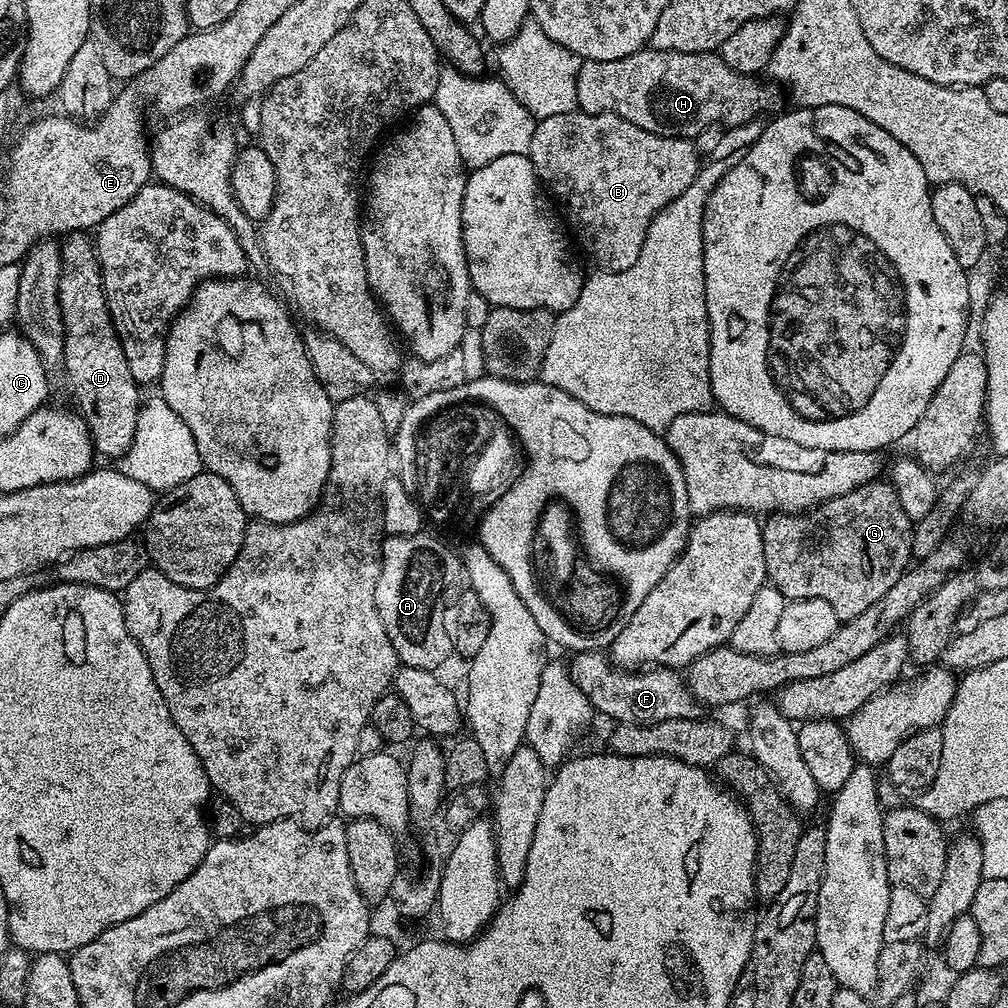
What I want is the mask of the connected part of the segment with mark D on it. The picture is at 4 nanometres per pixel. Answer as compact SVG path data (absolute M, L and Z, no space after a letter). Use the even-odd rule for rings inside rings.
M73 232L63 237L60 244L58 302L64 323L62 369L68 375L78 415L88 427L95 451L101 457L122 458L126 450L130 450L130 442L134 442L142 407L142 388L136 383L134 374L130 374L120 335L112 321L96 245L91 235Z

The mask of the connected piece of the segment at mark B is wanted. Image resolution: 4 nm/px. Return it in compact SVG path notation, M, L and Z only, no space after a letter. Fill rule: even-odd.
M577 110L539 121L526 155L541 185L551 193L562 212L564 207L563 215L566 220L568 215L567 223L570 228L572 223L571 231L574 236L576 231L581 246L592 255L596 266L609 272L621 272L638 262L652 219L696 180L702 167L702 158L694 150L691 139L659 136L613 112L590 114Z

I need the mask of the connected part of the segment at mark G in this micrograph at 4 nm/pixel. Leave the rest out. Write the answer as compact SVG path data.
M883 479L858 486L858 490L850 490L838 498L830 498L807 514L777 512L769 515L762 524L767 583L778 588L785 601L822 598L822 602L830 602L830 606L834 606L834 614L841 622L849 620L878 602L878 598L882 598L882 594L886 594L886 590L890 590L890 586L894 586L909 567L912 526L913 521L908 519L906 510L902 510L902 502L898 502L894 486Z

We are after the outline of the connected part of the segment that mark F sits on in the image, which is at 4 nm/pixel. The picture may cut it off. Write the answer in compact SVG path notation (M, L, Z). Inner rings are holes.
M603 651L578 652L571 657L570 667L576 684L597 713L609 716L616 724L657 724L670 718L698 720L702 705L675 668L650 667L643 670L617 668Z

